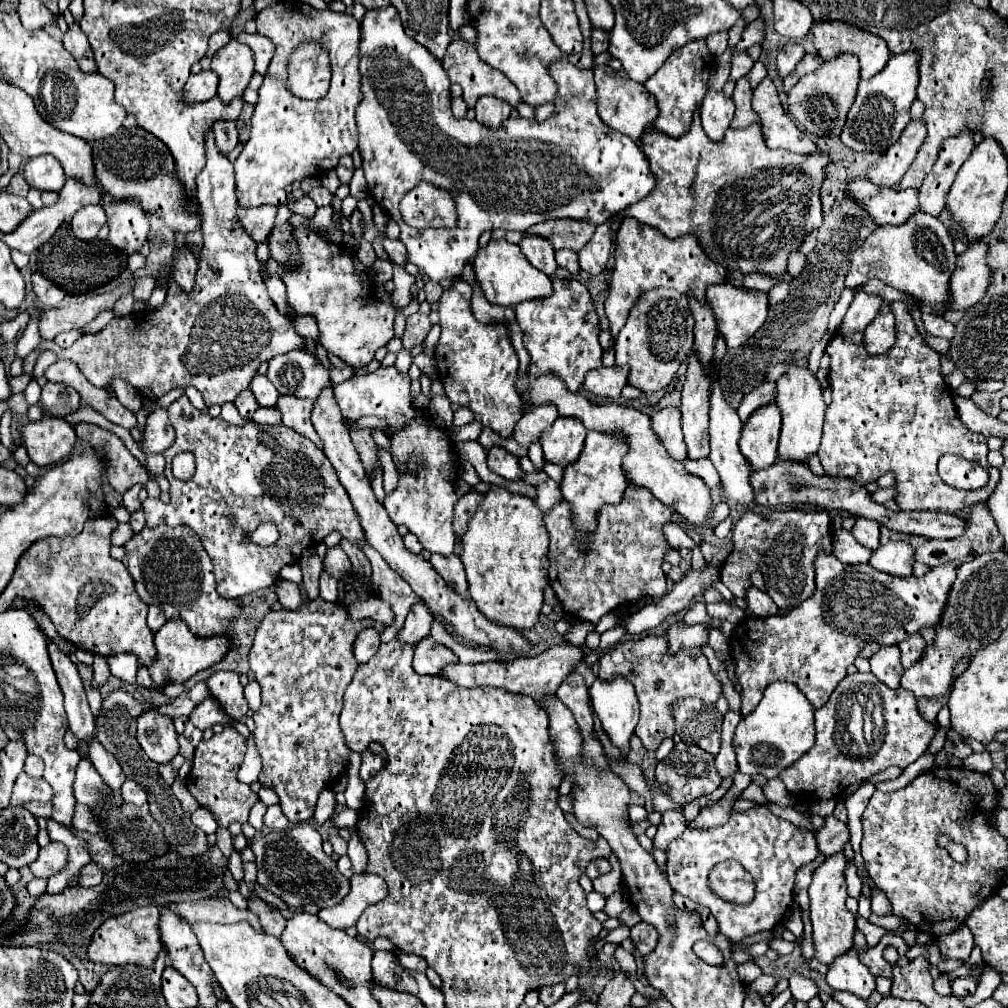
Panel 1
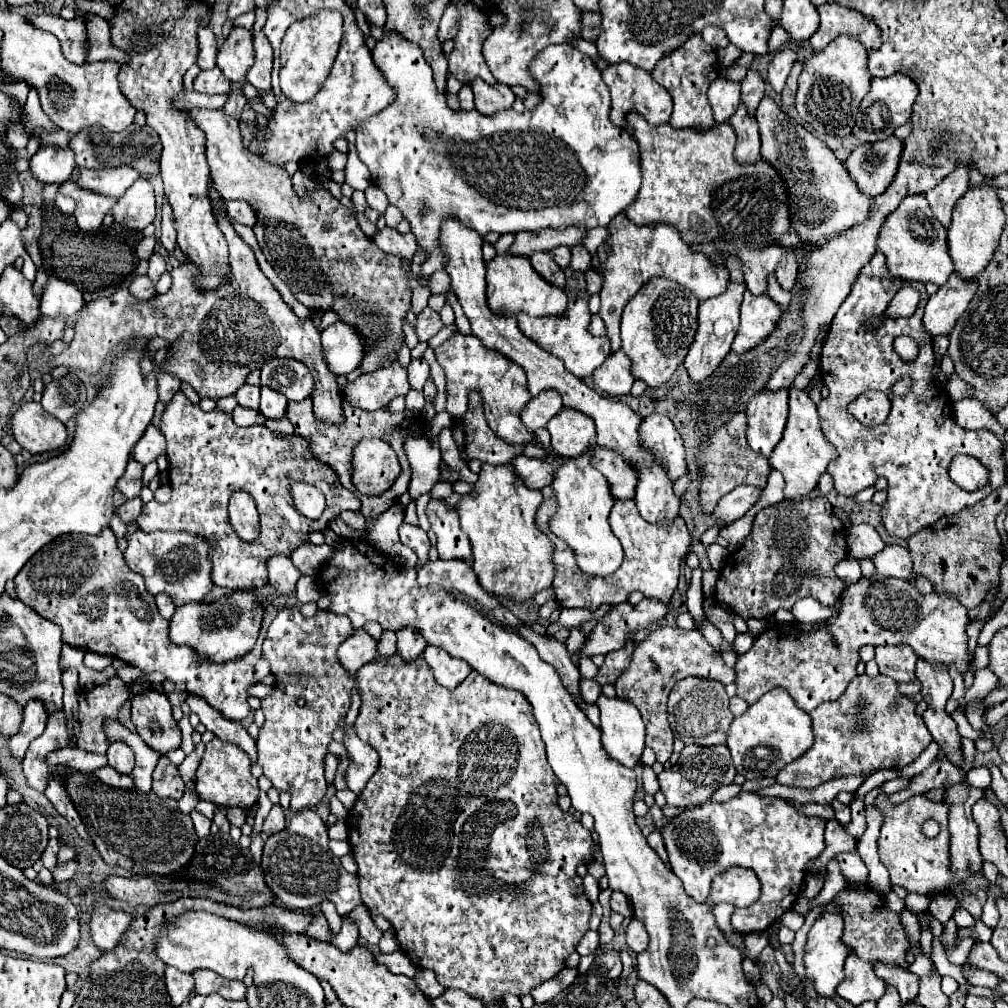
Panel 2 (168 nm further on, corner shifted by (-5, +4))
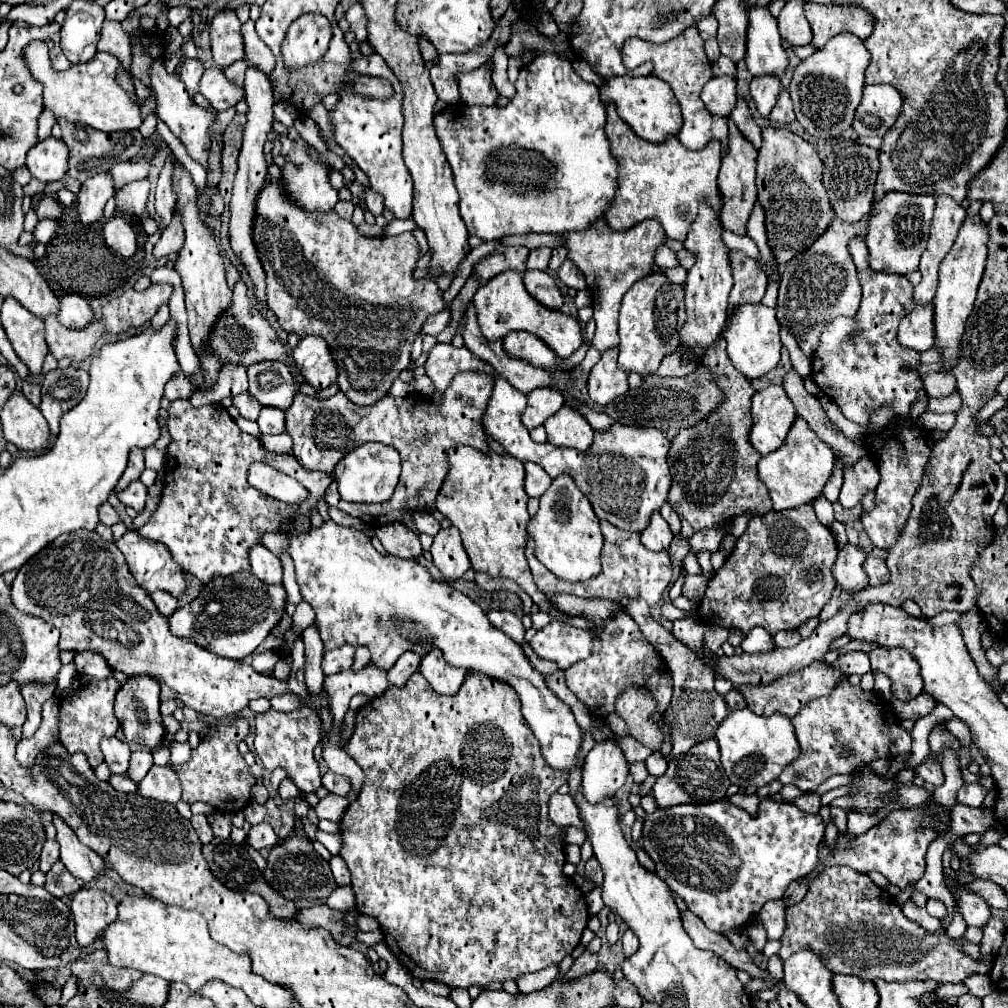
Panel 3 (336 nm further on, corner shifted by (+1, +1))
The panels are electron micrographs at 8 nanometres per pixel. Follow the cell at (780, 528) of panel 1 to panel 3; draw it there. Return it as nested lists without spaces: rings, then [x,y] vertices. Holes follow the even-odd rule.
[[[801,505],[797,509],[787,509],[787,511],[769,511],[769,521],[765,521],[765,517],[753,517],[747,525],[747,531],[739,537],[737,541],[737,547],[735,551],[727,557],[727,561],[723,563],[723,567],[709,579],[709,585],[707,585],[707,591],[705,591],[705,597],[697,609],[697,613],[701,615],[703,623],[707,625],[719,625],[719,627],[727,627],[727,629],[739,629],[743,633],[747,633],[749,629],[753,629],[755,625],[767,629],[771,635],[775,635],[777,631],[781,629],[795,629],[799,627],[801,623],[805,623],[807,619],[811,617],[817,617],[821,613],[821,609],[827,605],[827,601],[831,599],[833,591],[835,591],[835,585],[833,585],[833,561],[837,561],[837,543],[835,543],[835,537],[831,533],[829,527],[821,525],[821,521],[817,521],[815,517],[815,511],[813,511],[813,505]]]

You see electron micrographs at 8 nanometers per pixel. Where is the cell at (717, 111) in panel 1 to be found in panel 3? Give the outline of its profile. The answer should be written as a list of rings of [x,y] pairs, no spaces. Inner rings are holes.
[[[729,75],[713,77],[701,93],[701,99],[709,113],[719,117],[729,117],[729,113],[735,109],[735,79]]]

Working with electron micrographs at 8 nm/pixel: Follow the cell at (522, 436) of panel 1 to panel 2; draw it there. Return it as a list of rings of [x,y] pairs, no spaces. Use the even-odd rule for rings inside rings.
[[[543,390],[539,396],[531,398],[521,412],[521,420],[529,430],[547,426],[547,422],[563,408],[561,396],[555,390]]]

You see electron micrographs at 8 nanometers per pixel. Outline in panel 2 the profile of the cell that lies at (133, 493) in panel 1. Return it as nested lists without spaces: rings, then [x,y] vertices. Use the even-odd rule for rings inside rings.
[[[135,498],[135,500],[127,500],[123,506],[115,508],[115,514],[117,514],[125,524],[131,524],[131,522],[135,522],[137,516],[141,514],[141,508],[143,508],[141,498]]]

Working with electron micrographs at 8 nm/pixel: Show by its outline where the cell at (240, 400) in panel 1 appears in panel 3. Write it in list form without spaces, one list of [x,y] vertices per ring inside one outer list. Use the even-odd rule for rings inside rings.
[[[245,391],[245,393],[235,395],[235,397],[233,397],[233,405],[237,407],[237,411],[239,411],[239,415],[241,415],[241,417],[251,419],[251,421],[255,421],[255,419],[257,419],[259,409],[261,409],[259,401],[257,401],[251,393],[247,393],[247,391]]]

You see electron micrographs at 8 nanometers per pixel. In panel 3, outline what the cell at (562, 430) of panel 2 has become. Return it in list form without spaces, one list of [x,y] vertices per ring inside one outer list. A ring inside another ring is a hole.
[[[563,407],[545,421],[547,441],[555,447],[573,447],[579,451],[589,449],[593,443],[593,429],[579,411]]]

